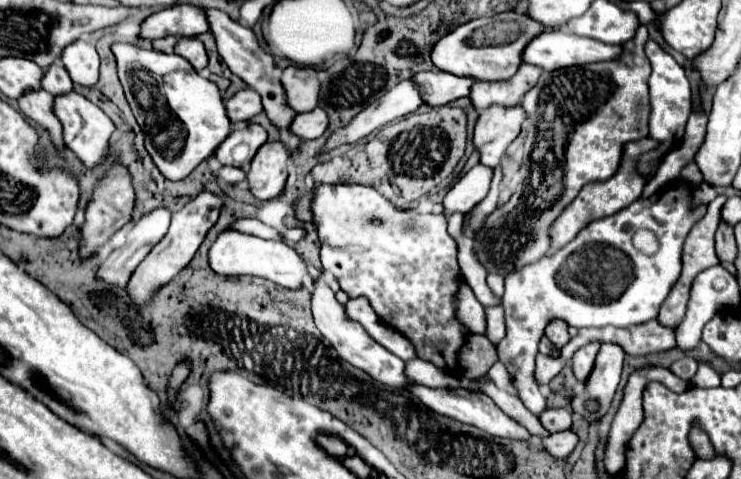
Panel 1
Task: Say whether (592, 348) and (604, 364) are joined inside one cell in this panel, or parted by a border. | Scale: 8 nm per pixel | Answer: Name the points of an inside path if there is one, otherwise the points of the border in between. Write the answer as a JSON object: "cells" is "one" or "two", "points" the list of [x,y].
{"cells":"two","points":[[580,384],[582,382],[585,382],[586,378],[590,375],[590,372],[592,372],[593,365],[595,364],[595,359],[599,354],[602,344]]}

